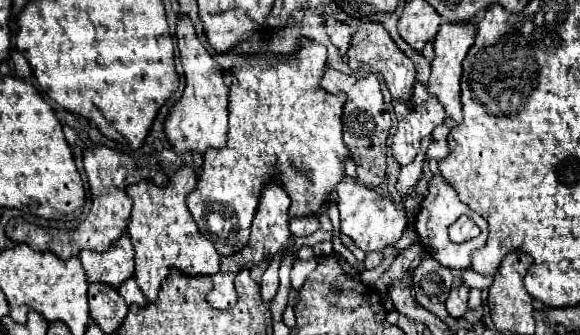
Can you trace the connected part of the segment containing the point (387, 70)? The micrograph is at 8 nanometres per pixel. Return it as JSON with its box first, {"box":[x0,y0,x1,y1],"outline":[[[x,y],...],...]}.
{"box":[346,22,416,100],"outline":[[[370,22],[370,24],[362,24],[350,42],[350,48],[346,52],[348,56],[348,64],[354,70],[362,70],[362,68],[374,68],[376,72],[380,72],[384,76],[384,82],[390,90],[390,94],[398,100],[410,100],[412,96],[412,86],[416,82],[416,70],[412,60],[396,46],[396,42],[390,38],[390,34],[386,32],[386,28],[380,22]]]}

